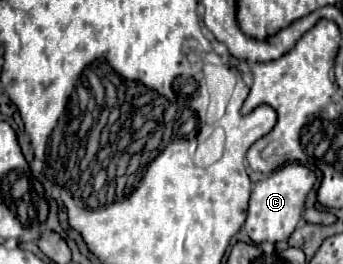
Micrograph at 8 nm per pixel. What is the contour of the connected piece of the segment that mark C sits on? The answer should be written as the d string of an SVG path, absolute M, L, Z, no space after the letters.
M287 164L279 170L275 170L271 176L265 180L259 180L253 184L251 198L249 198L249 210L247 210L247 220L245 220L245 232L255 244L261 242L279 242L287 240L297 222L301 220L301 210L305 204L305 196L313 188L317 176L311 168L301 166L301 164Z

